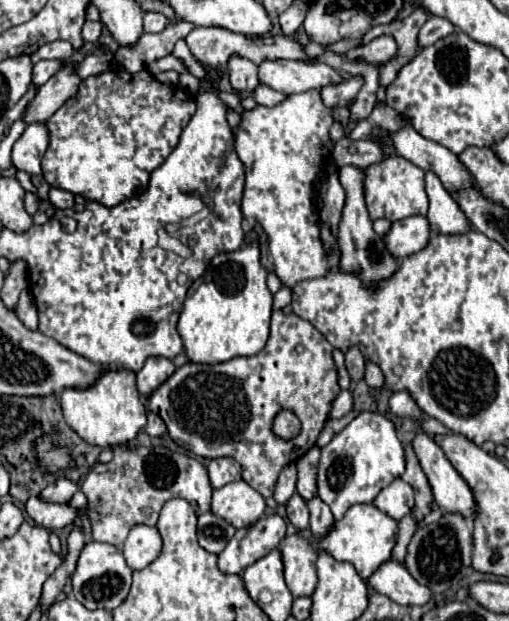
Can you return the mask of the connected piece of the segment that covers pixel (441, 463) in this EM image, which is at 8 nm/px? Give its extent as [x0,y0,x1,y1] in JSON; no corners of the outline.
[413,432,475,518]

